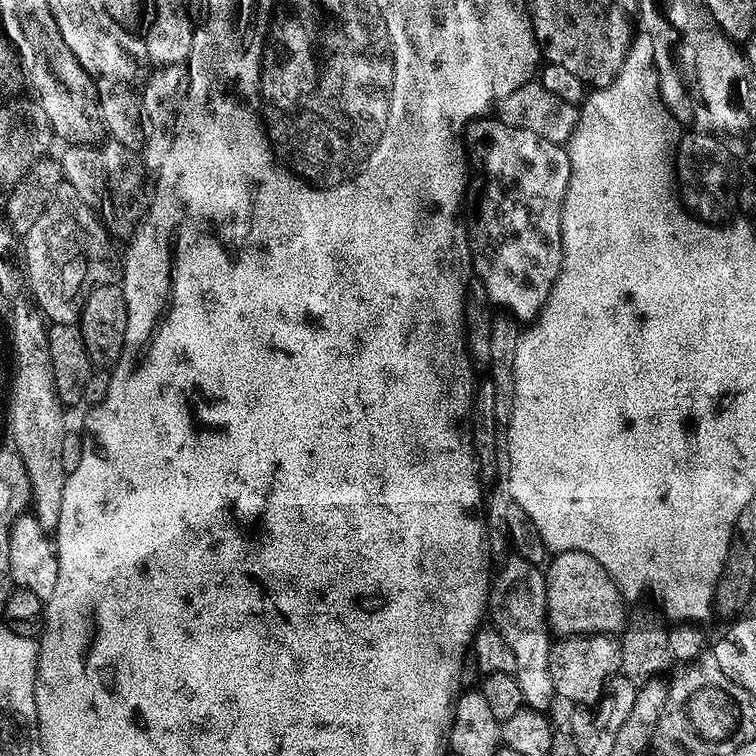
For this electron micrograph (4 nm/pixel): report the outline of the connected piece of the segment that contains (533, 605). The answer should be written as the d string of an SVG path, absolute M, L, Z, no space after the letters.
M517 554L511 556L491 577L486 612L491 627L502 634L506 646L510 646L510 654L514 654L514 675L518 690L522 690L524 704L529 708L544 710L554 700L552 679L548 673L550 629L544 610L544 586L539 575L532 576L534 565L531 562Z

